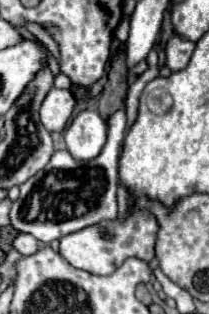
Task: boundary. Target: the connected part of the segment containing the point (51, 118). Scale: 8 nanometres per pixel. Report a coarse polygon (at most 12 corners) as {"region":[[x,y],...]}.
{"region":[[51,89],[41,105],[41,123],[63,131],[75,109],[69,89]]}

